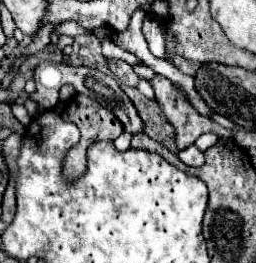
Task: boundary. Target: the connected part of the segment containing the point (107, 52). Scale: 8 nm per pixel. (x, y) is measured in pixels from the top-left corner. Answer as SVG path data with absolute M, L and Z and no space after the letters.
M106 39L106 41L102 41L102 53L104 53L104 57L108 57L110 61L126 61L128 65L138 65L140 61L136 59L136 55L132 55L132 53L128 53L128 51L124 51L124 49L120 49L116 43L112 43L110 39Z

